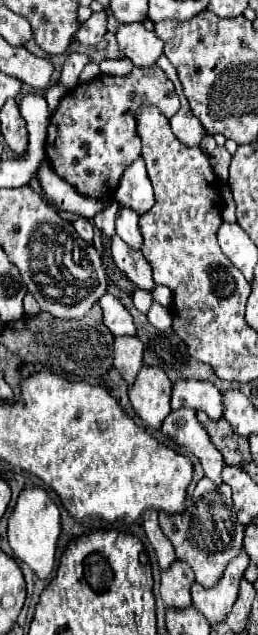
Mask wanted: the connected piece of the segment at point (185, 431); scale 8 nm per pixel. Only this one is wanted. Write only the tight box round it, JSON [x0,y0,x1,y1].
[162,409,224,485]

